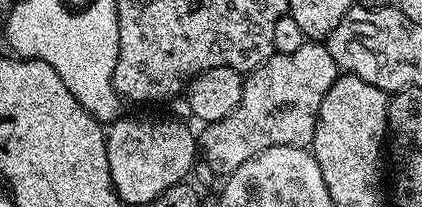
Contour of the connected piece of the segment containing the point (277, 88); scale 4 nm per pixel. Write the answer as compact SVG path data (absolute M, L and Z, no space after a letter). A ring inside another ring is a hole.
M308 39L305 40L302 47L298 47L298 51L273 53L270 59L266 59L257 69L251 70L245 76L240 106L234 111L230 111L230 115L226 115L226 119L209 121L201 128L204 130L199 130L198 153L203 164L217 178L226 179L231 173L238 171L238 167L242 167L242 163L246 163L246 159L266 151L266 147L298 147L302 149L311 146L318 111L322 107L322 99L326 95L326 91L330 91L330 87L334 87L337 76L338 67L330 55L327 44L319 41Z

